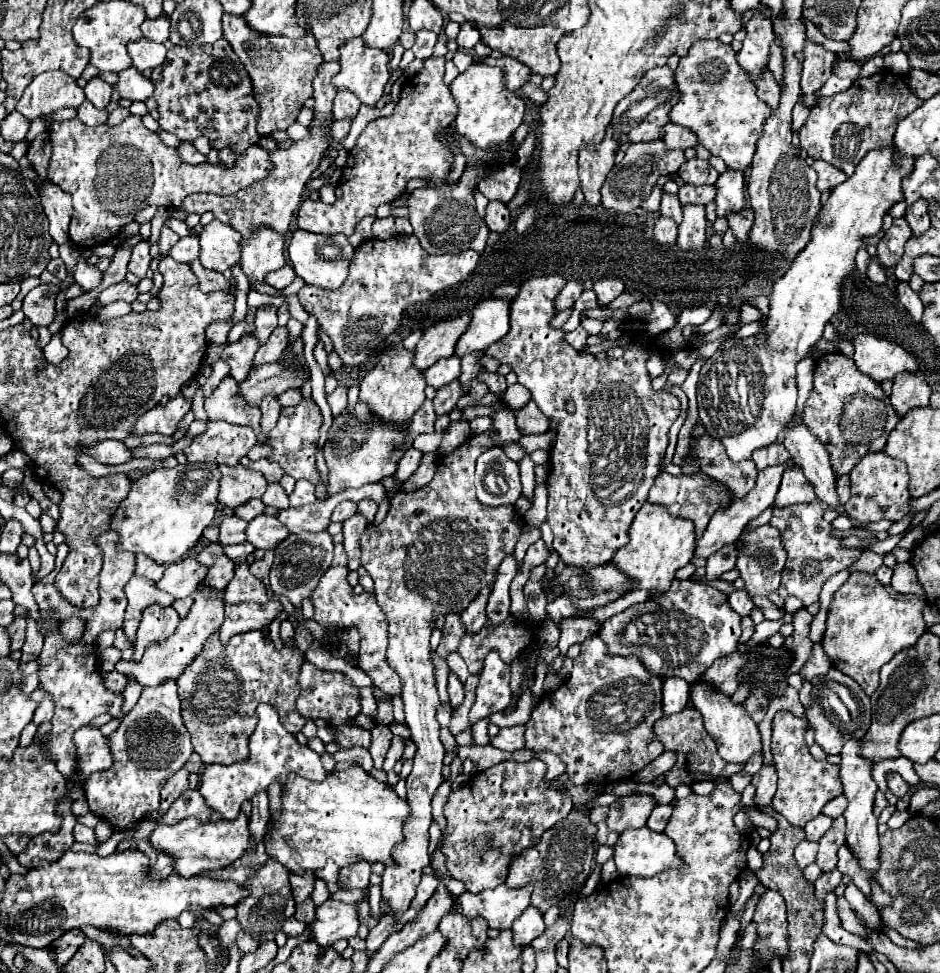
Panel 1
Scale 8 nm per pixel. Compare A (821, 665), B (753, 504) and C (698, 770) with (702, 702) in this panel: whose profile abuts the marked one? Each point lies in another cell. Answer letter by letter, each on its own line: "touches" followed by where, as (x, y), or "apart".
A: apart
B: apart
C: touches (714, 740)

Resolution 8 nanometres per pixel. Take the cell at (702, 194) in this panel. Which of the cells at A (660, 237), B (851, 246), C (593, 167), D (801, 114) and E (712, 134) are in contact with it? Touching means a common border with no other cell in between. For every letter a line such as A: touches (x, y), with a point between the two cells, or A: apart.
A: apart
B: apart
C: apart
D: apart
E: apart

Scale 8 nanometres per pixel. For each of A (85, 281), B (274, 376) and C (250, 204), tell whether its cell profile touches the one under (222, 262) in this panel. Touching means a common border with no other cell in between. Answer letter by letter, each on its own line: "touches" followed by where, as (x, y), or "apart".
A: apart
B: apart
C: touches (230, 225)

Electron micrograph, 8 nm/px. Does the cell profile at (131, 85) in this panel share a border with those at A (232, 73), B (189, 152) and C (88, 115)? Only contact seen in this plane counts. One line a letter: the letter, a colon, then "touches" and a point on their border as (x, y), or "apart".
A: touches (153, 86)
B: apart
C: apart

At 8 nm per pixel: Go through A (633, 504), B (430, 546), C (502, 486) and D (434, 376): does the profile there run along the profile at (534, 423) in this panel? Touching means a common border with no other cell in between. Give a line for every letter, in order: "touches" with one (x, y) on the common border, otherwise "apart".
A: touches (540, 410)
B: touches (516, 422)
C: apart
D: apart

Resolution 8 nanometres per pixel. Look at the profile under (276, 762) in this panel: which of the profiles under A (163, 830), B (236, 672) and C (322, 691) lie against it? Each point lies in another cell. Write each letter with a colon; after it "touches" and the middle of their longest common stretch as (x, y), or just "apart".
A: touches (231, 820)
B: touches (253, 731)
C: apart

